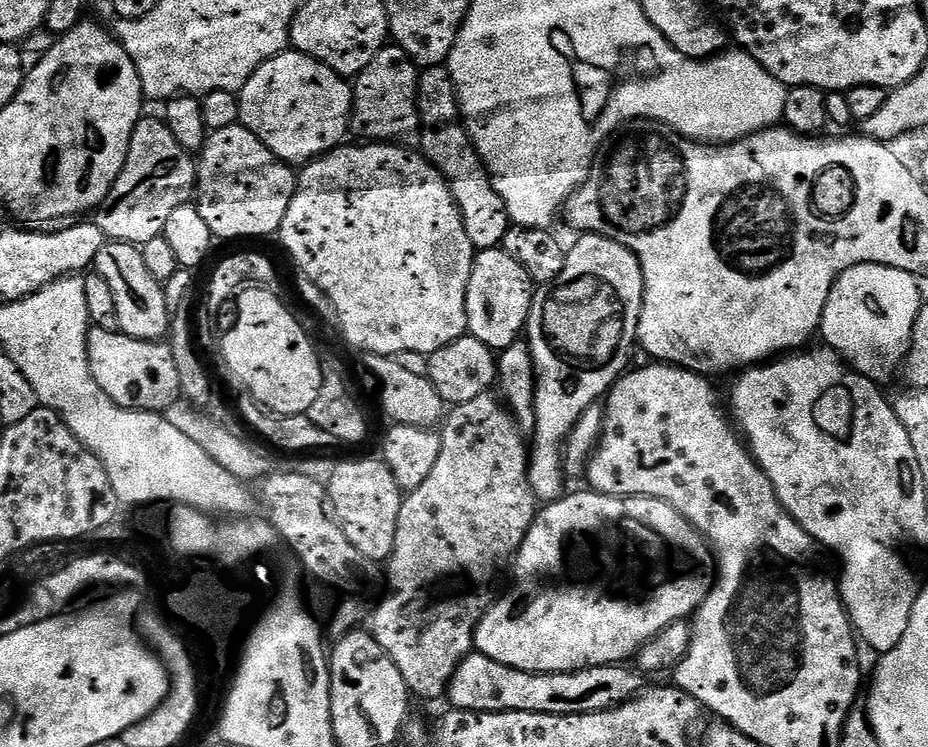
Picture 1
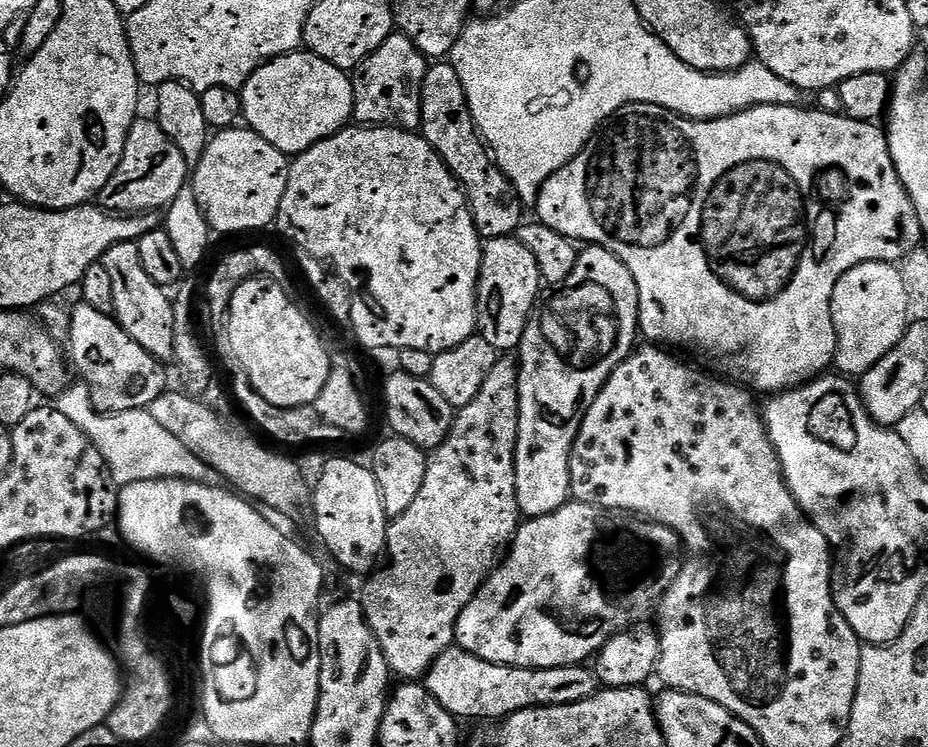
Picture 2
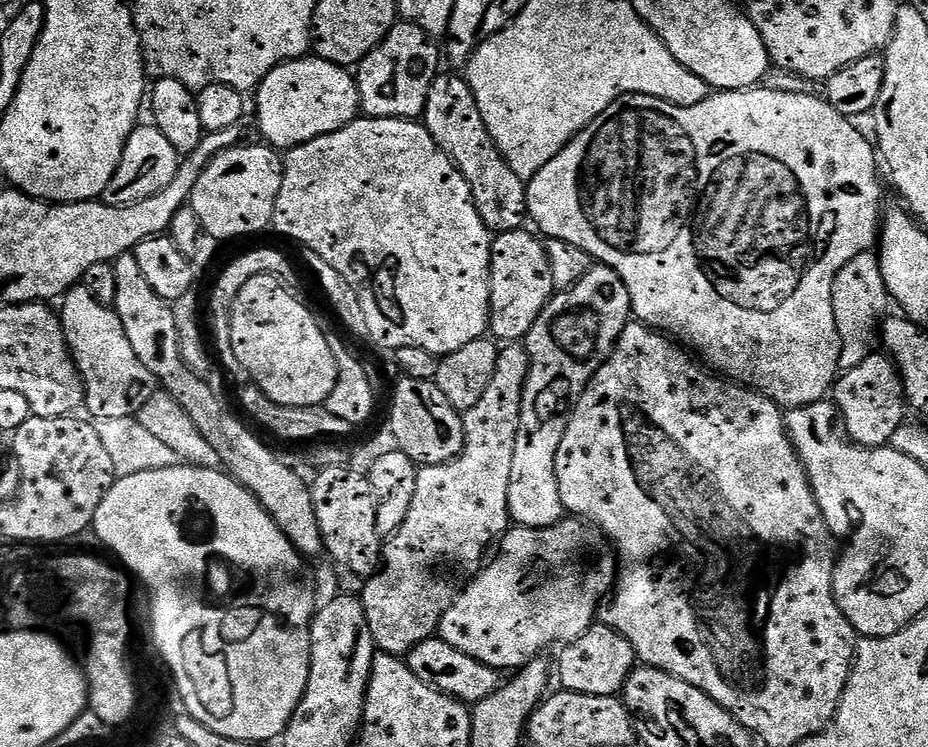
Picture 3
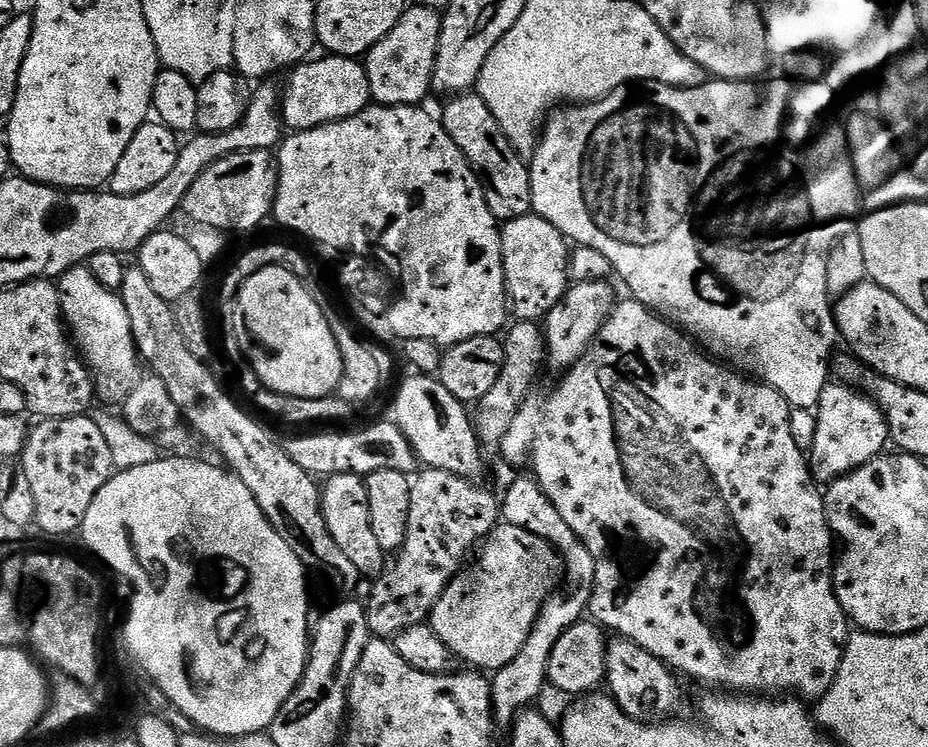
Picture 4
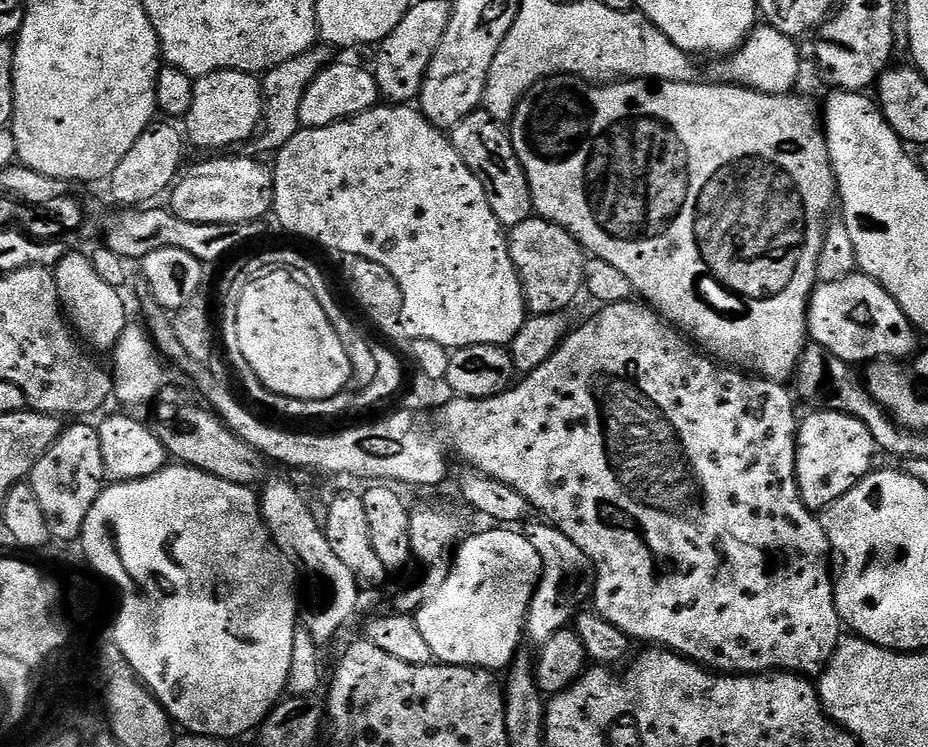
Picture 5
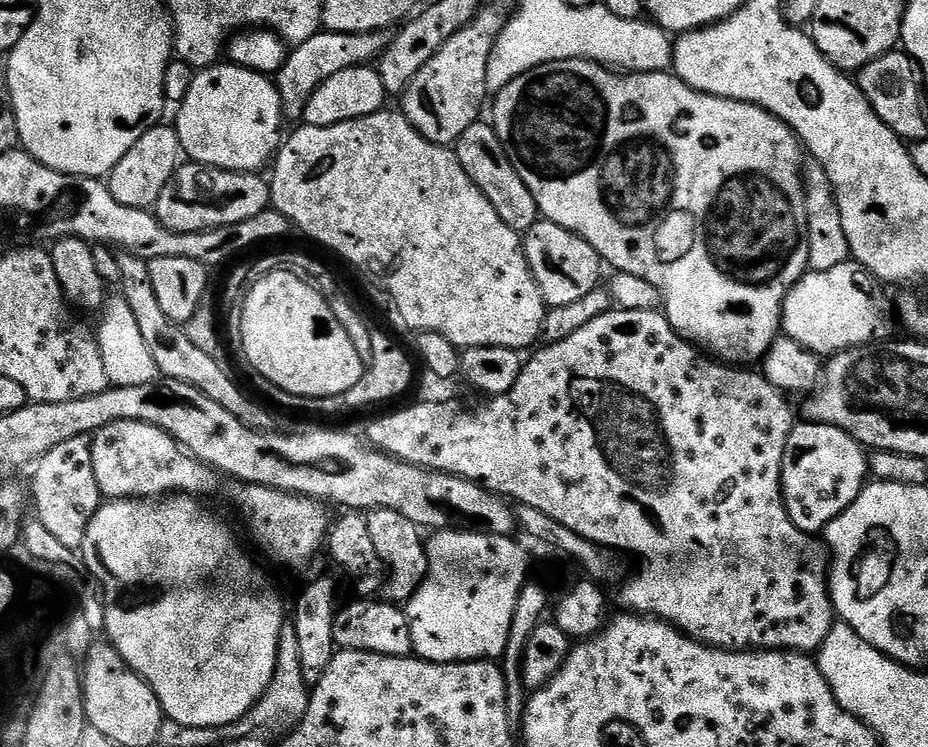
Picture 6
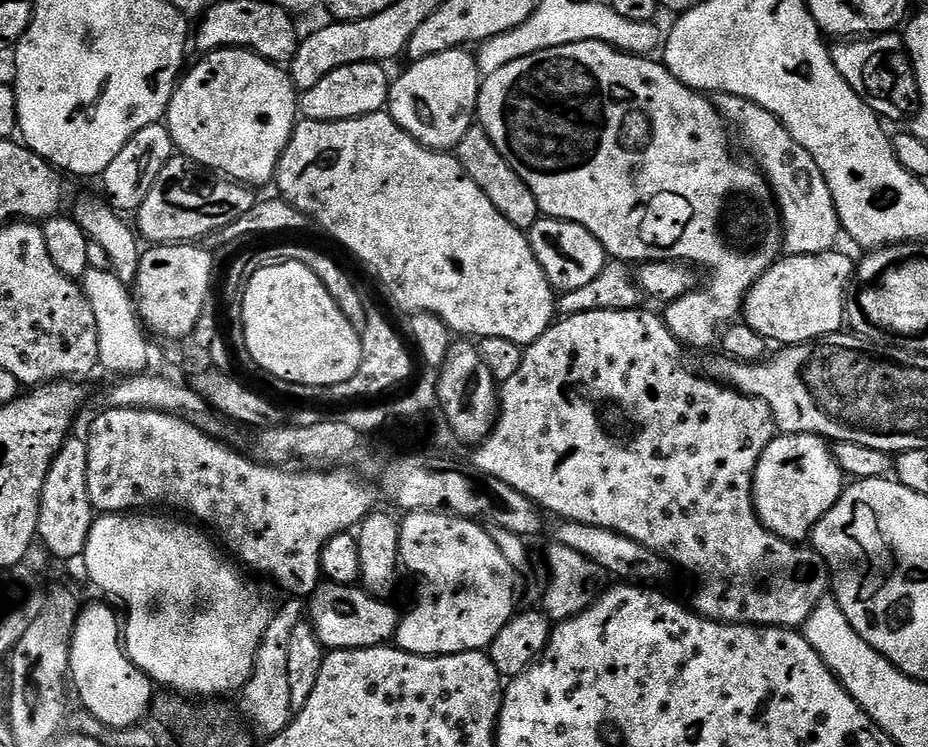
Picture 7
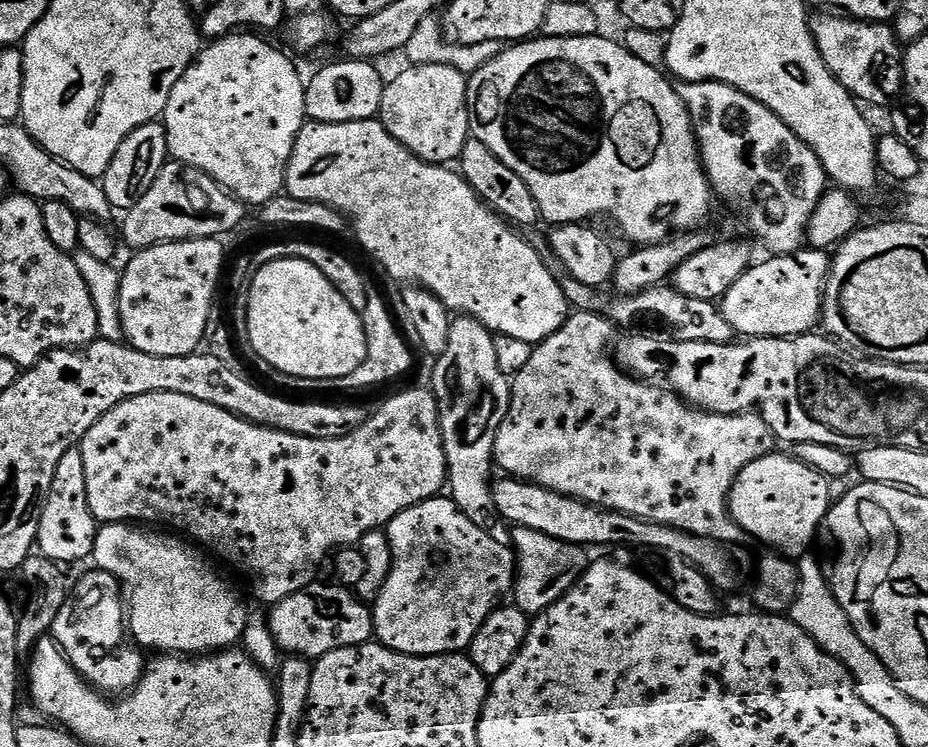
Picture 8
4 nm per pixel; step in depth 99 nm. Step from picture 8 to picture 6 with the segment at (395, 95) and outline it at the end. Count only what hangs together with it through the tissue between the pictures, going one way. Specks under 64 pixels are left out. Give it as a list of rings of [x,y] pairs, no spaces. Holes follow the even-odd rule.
[[[485,3],[476,17],[465,28],[455,32],[408,83],[408,88],[402,94],[404,117],[430,142],[455,145],[464,131],[481,119],[480,111],[483,108],[485,111],[490,96],[486,66],[496,36],[504,29],[505,19],[506,11],[502,5]]]

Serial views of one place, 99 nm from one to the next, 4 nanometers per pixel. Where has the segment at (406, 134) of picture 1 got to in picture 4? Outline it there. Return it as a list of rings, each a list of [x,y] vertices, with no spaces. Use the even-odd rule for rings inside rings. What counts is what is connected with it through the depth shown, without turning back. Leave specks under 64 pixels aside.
[[[405,7],[394,30],[390,30],[390,34],[382,38],[382,42],[378,42],[368,51],[363,66],[368,72],[370,94],[377,105],[397,108],[425,103],[428,92],[433,91],[432,75],[438,58],[441,23],[442,16],[437,9]]]

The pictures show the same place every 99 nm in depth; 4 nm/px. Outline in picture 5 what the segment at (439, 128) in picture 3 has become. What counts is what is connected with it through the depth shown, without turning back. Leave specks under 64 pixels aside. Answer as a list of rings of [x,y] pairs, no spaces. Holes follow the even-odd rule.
[[[474,111],[450,129],[450,139],[462,162],[466,162],[478,182],[482,182],[482,190],[486,190],[486,202],[490,202],[490,210],[494,210],[494,218],[498,218],[501,228],[511,230],[533,219],[532,191],[526,170],[522,162],[518,162],[509,129],[501,121],[494,119],[489,112]]]

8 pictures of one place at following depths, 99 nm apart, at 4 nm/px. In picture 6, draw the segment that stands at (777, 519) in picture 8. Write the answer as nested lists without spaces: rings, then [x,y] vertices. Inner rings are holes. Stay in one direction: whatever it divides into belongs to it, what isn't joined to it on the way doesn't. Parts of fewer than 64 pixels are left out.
[[[797,423],[784,447],[780,462],[780,494],[784,511],[803,532],[819,533],[858,498],[866,486],[869,459],[865,449],[838,426]]]

